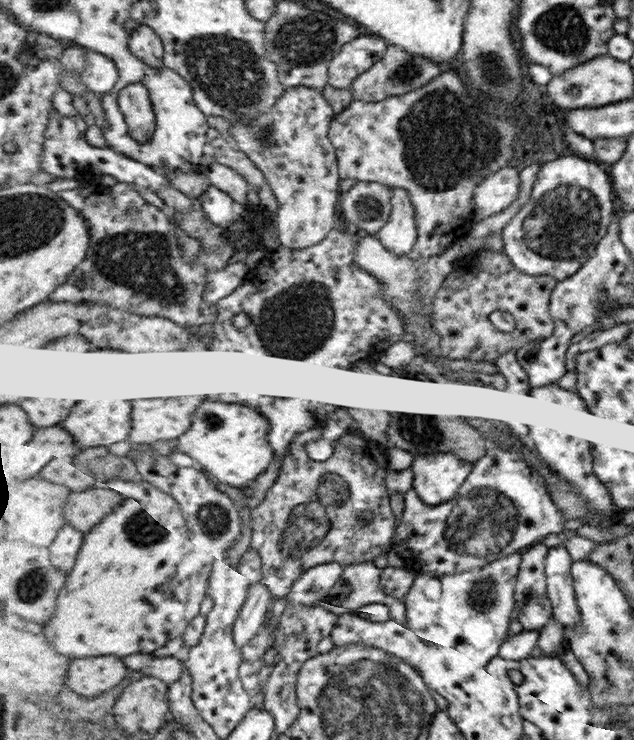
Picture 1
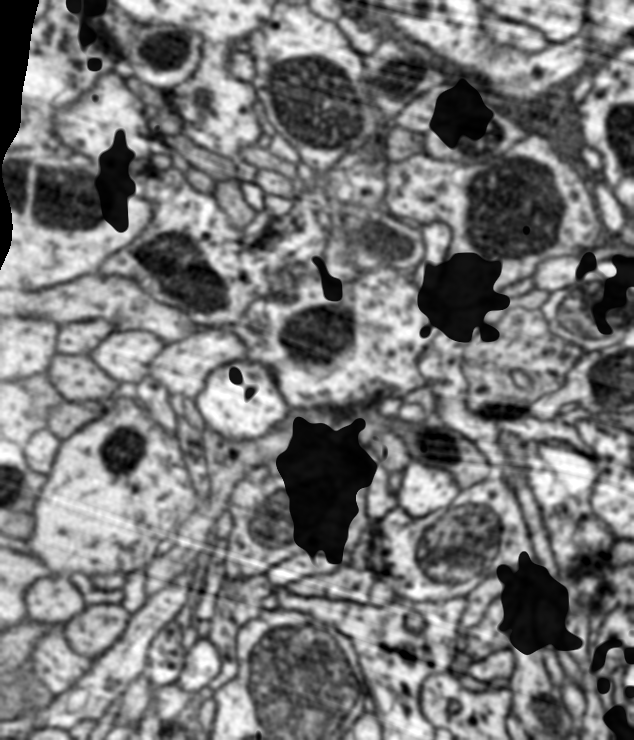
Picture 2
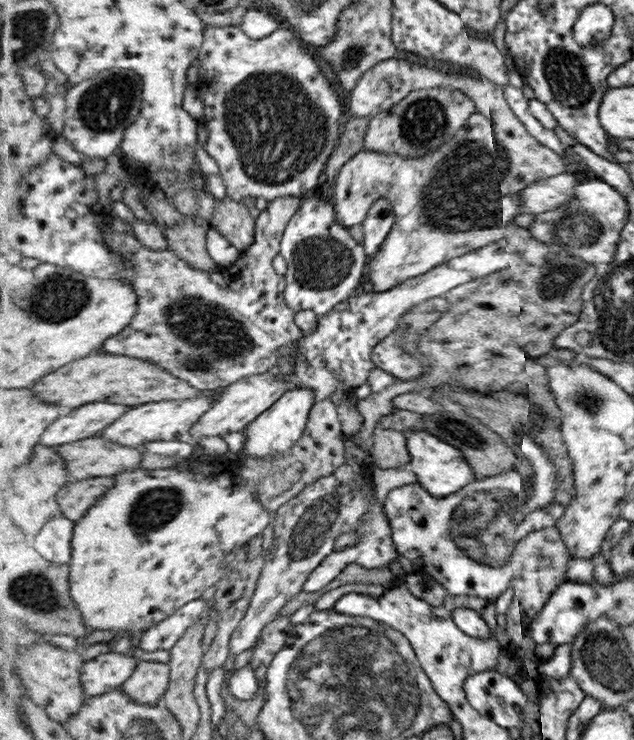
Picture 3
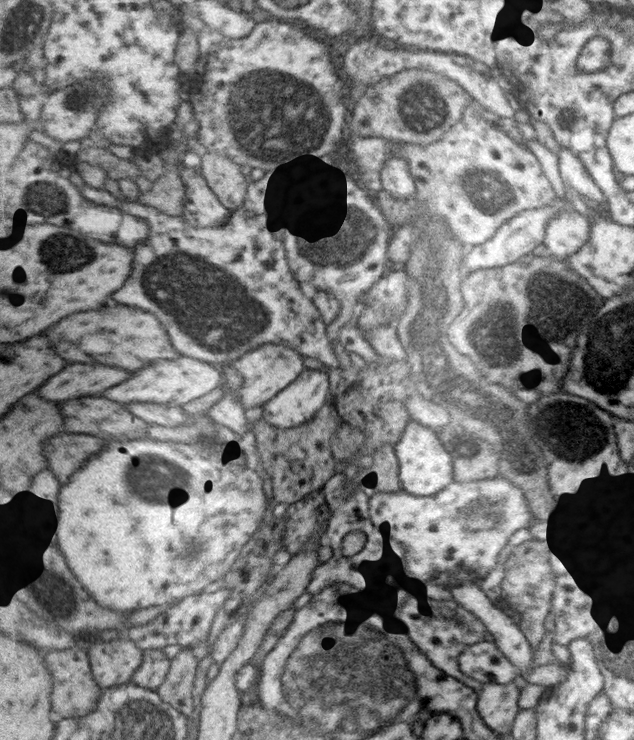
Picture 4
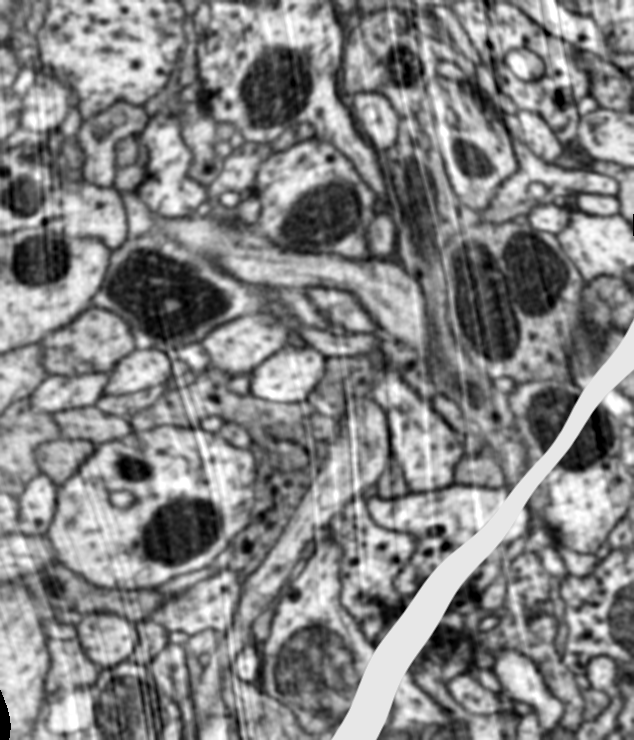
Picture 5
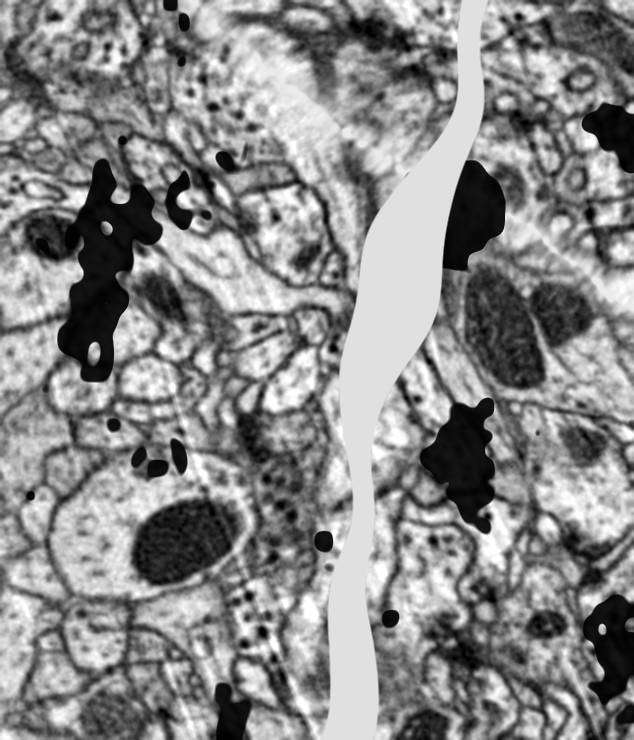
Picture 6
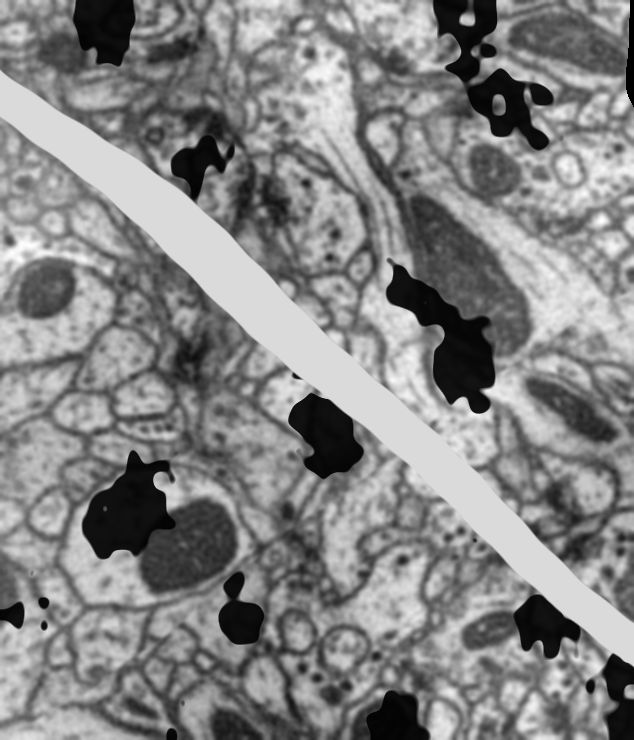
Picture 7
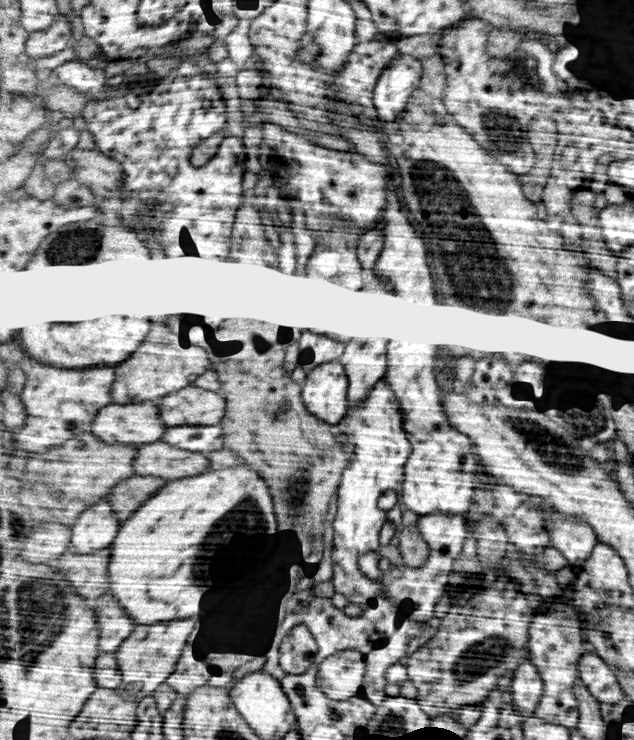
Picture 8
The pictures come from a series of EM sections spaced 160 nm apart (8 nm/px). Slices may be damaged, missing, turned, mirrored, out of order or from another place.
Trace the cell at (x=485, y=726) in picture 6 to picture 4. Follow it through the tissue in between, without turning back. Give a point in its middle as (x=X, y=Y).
(x=484, y=661)

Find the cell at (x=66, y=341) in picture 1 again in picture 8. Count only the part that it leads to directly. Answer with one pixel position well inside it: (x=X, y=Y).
(x=124, y=424)

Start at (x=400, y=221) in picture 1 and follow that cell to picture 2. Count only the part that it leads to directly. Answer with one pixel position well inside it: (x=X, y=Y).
(x=438, y=236)

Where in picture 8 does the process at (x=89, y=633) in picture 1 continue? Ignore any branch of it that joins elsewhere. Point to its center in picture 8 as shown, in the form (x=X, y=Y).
(x=187, y=551)

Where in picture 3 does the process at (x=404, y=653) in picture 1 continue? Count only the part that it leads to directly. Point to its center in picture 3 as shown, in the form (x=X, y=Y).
(x=446, y=652)

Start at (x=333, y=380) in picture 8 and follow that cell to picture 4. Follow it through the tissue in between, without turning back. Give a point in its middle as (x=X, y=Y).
(x=306, y=398)

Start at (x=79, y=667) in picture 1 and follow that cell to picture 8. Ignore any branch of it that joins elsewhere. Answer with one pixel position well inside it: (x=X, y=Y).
(x=152, y=654)

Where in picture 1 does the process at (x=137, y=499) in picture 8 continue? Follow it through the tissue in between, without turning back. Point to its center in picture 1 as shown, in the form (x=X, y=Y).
(x=84, y=510)

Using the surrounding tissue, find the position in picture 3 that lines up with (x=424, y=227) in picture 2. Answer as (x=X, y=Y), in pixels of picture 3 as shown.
(x=366, y=227)

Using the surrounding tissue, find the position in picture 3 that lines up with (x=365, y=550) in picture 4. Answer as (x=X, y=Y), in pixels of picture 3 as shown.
(x=373, y=546)

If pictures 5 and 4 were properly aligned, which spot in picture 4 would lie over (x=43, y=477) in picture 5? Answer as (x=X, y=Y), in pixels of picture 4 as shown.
(x=53, y=469)

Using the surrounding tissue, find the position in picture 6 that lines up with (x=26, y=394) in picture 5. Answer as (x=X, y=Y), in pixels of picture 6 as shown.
(x=32, y=391)

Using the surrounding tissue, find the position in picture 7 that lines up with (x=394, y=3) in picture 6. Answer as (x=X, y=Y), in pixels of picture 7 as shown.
(x=396, y=23)

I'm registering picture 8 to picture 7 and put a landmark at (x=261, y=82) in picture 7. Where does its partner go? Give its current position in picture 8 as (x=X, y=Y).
(x=257, y=53)

